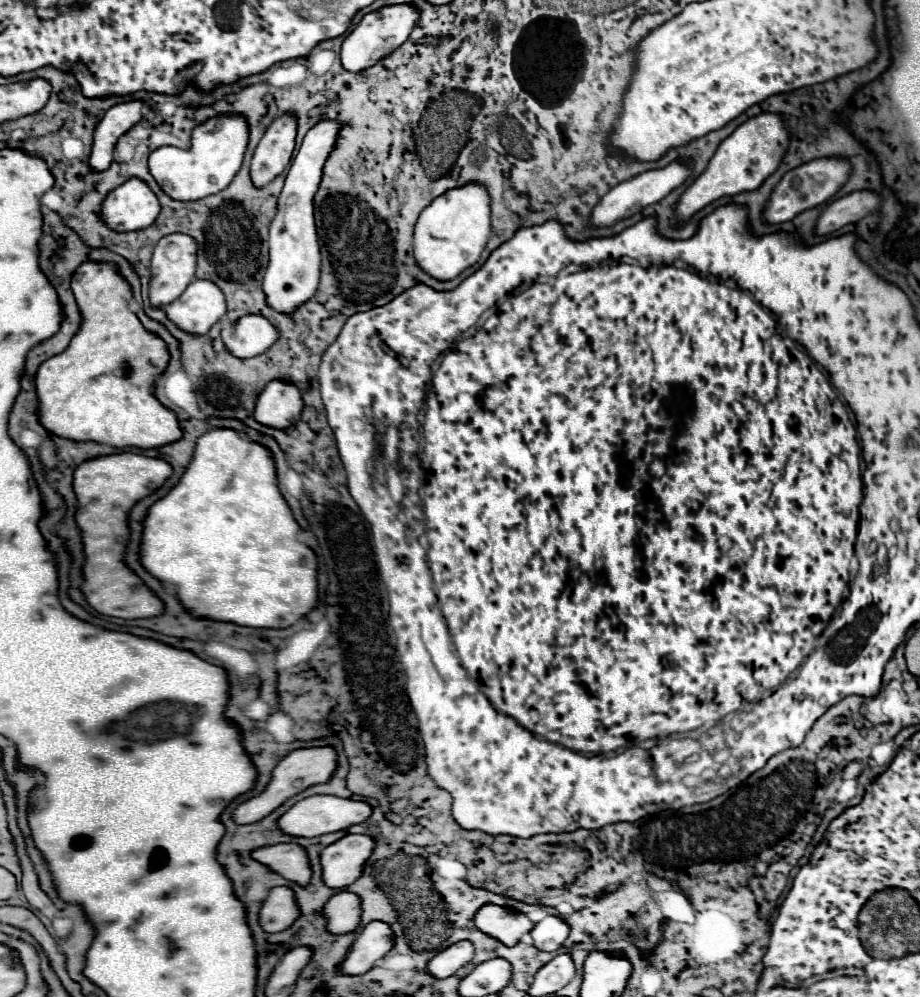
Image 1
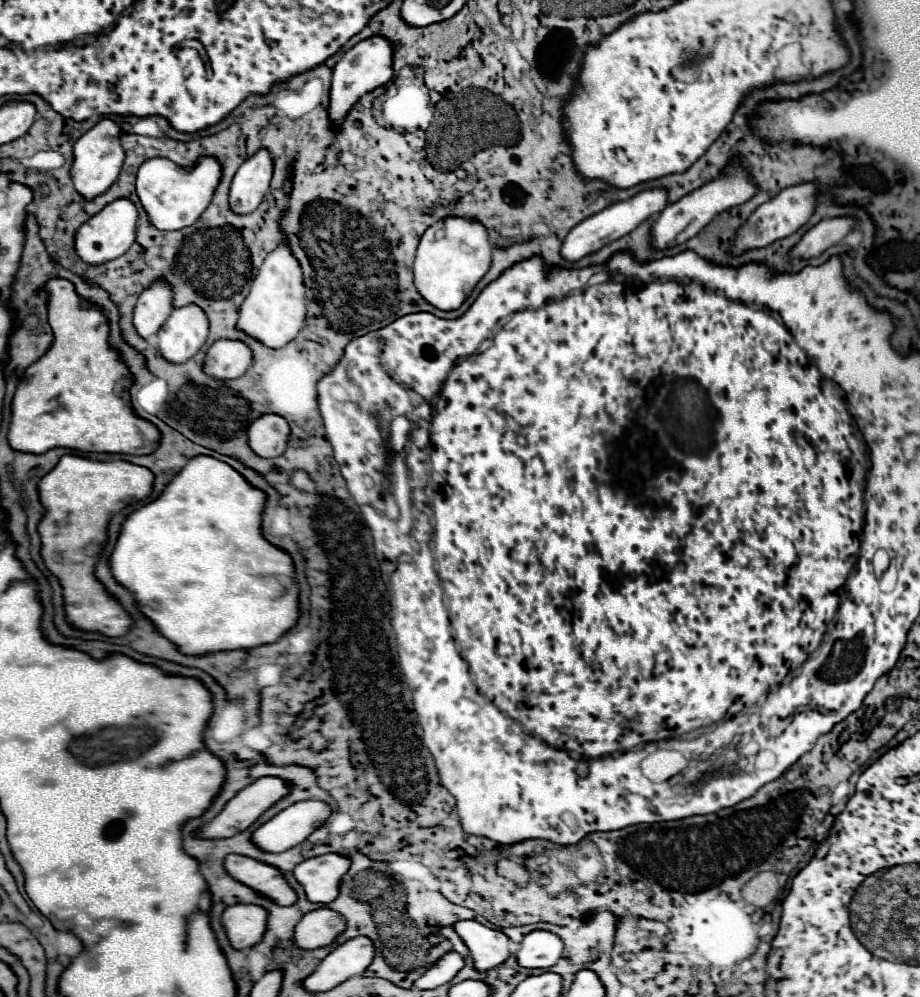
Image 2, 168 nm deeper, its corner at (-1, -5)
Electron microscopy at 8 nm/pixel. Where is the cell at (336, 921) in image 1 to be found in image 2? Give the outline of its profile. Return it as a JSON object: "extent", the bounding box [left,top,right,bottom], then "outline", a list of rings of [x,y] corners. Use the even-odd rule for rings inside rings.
{"extent":[293,907,343,949],"outline":[[[321,907],[303,915],[301,921],[295,925],[293,945],[299,949],[319,949],[331,945],[343,929],[343,917],[327,907]]]}

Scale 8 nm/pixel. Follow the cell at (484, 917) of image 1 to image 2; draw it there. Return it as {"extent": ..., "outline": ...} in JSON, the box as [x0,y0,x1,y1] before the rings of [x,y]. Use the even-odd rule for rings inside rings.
{"extent":[453,921,509,973],"outline":[[[457,921],[453,925],[455,933],[461,937],[461,941],[469,947],[473,965],[481,973],[501,965],[509,955],[509,939],[501,931],[489,929],[477,921]]]}

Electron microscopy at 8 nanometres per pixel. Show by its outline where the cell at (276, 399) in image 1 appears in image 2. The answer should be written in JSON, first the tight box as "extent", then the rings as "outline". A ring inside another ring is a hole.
{"extent":[249,415,289,457],"outline":[[[263,415],[249,427],[249,447],[257,457],[279,457],[283,455],[289,439],[289,425],[279,415]]]}

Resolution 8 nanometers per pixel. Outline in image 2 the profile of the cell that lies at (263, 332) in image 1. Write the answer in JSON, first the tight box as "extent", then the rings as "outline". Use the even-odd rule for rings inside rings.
{"extent":[203,341,253,381],"outline":[[[215,341],[203,363],[203,373],[217,381],[231,381],[241,377],[253,363],[253,355],[243,341]]]}

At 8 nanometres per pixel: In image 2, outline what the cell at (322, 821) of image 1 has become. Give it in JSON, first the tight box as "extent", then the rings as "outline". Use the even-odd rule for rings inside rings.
{"extent":[251,801,331,851],"outline":[[[299,801],[255,829],[251,833],[251,841],[261,851],[287,851],[319,829],[327,821],[329,813],[331,811],[323,801]]]}

